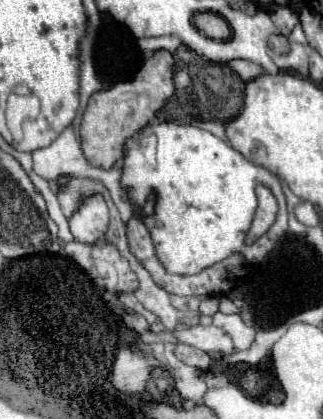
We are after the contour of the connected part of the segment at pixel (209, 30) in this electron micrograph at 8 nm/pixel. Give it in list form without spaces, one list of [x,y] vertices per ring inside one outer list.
[[[198,13],[194,17],[194,21],[196,21],[196,27],[204,35],[208,35],[212,39],[228,39],[230,37],[230,27],[228,27],[228,23],[220,15],[214,15],[214,13]]]

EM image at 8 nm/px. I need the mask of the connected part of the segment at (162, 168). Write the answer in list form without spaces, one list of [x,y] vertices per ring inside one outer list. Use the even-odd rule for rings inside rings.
[[[174,121],[149,124],[127,140],[120,185],[128,191],[134,215],[148,227],[156,257],[168,273],[194,275],[218,261],[224,261],[232,253],[244,255],[250,263],[260,263],[262,255],[268,255],[288,229],[288,205],[280,179],[268,169],[244,159],[240,151],[228,145],[226,135],[216,136],[199,122],[196,125],[191,121],[190,124],[178,125]],[[149,139],[154,139],[157,144],[157,165],[150,165],[146,161],[150,158],[143,153],[143,141]],[[260,183],[278,195],[280,217],[276,217],[276,223],[256,243],[246,245],[246,233],[258,205],[256,185]],[[150,191],[158,197],[156,211],[154,215],[142,215]]]

